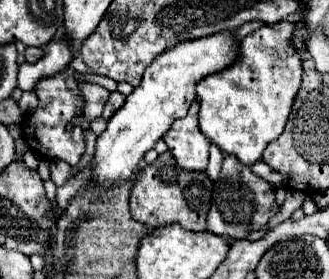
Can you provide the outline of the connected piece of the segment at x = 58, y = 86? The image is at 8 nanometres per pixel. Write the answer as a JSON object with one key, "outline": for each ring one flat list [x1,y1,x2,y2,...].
{"outline":[[65,69,53,77,47,77,45,81,39,81,35,93,39,97,39,107,27,115,23,123,23,131,29,133,31,149,43,157,53,157,67,161,69,165,77,165,85,153,85,129,71,123,73,115,83,107,83,97,77,81,73,79,73,69]]}

